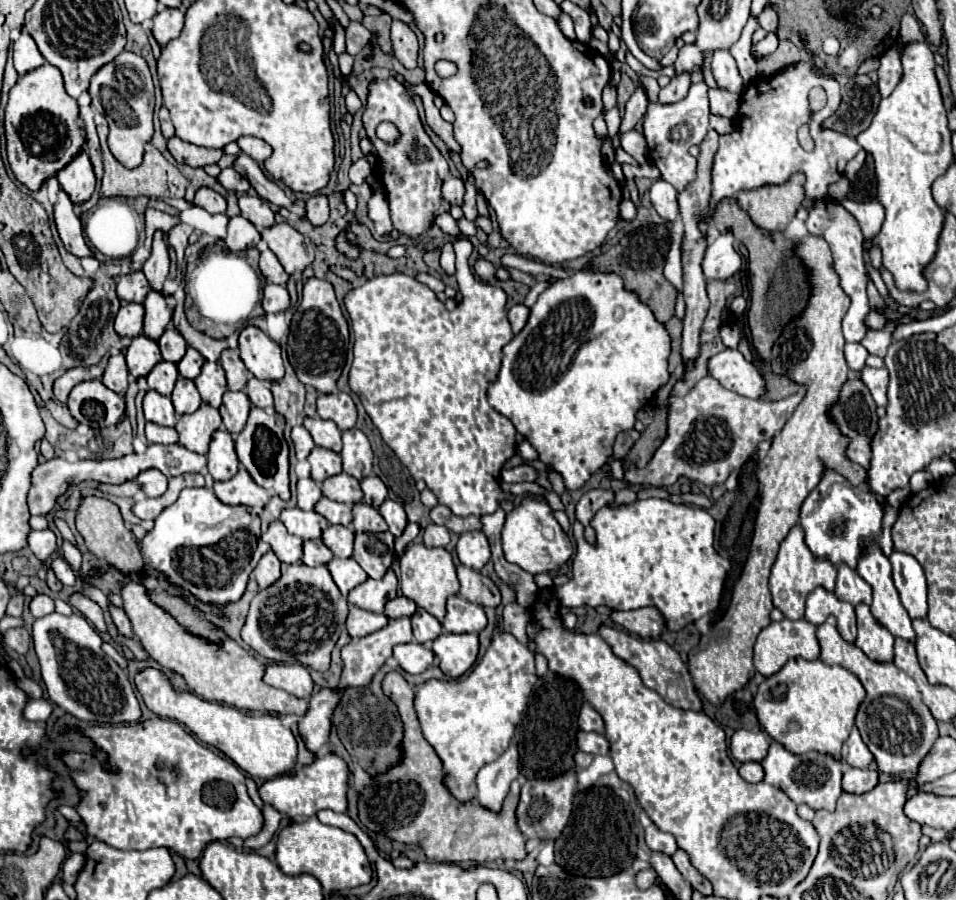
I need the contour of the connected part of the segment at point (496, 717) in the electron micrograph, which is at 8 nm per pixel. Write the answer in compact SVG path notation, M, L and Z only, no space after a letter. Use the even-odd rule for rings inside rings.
M497 632L483 660L465 680L429 680L415 692L421 730L445 768L445 784L461 802L475 800L475 774L503 754L537 682L535 656L515 636Z

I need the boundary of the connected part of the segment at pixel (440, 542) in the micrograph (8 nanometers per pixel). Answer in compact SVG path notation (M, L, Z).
M429 524L423 530L425 546L447 546L449 544L449 530L439 524Z

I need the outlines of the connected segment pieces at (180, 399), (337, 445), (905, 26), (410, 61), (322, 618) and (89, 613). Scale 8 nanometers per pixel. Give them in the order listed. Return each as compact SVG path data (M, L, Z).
M181 376L177 378L175 390L171 394L171 402L173 402L175 412L179 416L193 414L203 404L203 400L199 398L199 392L197 392L193 380L187 380L187 378L181 378Z
M305 418L305 428L313 436L315 444L333 452L341 452L341 430L331 420L321 418Z
M905 14L905 16L901 18L899 40L901 40L903 44L907 44L907 42L921 42L921 40L923 40L919 22L917 22L917 18L915 18L913 14Z
M393 20L391 24L391 40L393 40L393 54L405 68L417 66L417 36L415 32L401 20Z
M291 564L283 572L283 576L271 584L269 588L261 590L251 600L251 610L247 616L247 622L241 630L243 640L259 652L263 658L277 662L277 664L303 664L319 672L327 672L331 666L331 650L345 626L347 620L347 598L339 594L339 588L335 586L327 566L305 566L305 564Z
M77 592L71 596L71 606L75 606L89 622L93 622L99 632L107 632L107 626L103 620L103 610L93 600L89 600L89 598L81 596L81 592Z

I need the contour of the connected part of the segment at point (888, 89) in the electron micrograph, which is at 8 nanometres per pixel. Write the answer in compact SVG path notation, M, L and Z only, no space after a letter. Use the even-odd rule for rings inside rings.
M891 48L889 52L885 52L881 56L881 66L879 66L877 74L879 74L879 92L881 92L881 96L889 96L893 92L893 88L897 86L897 82L901 80L901 74L903 74L901 56L895 48Z

